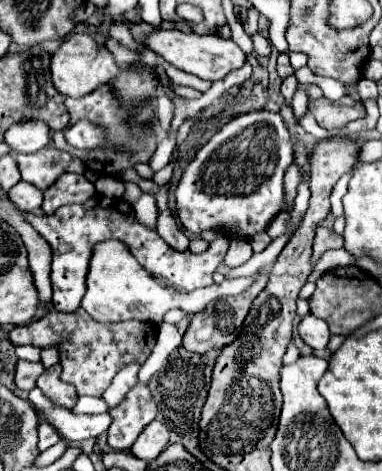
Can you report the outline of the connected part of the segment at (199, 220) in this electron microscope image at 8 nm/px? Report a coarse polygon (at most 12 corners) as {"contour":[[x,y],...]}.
{"contour":[[252,110],[176,188],[182,226],[250,240],[284,210],[290,132]]}

